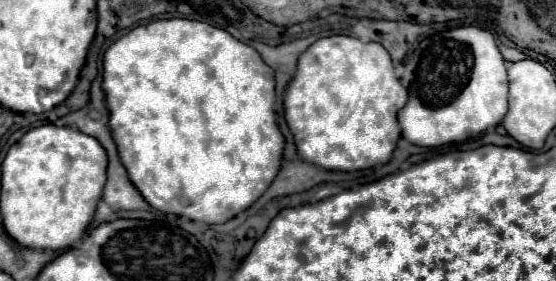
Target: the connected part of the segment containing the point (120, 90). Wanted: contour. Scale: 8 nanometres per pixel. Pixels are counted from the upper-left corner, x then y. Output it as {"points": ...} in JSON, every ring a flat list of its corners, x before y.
{"points":[[162,19,152,21,148,25,134,27,130,33,122,35,118,41,110,45,104,53,104,91,110,111,110,129,112,137,118,145,120,159,130,175,130,181,138,187,142,197,162,213,174,213,180,217,188,217,192,221,200,221,206,225,218,225,234,219,238,213,248,209,254,201,262,197,262,193,270,187,272,179,280,171,282,153,284,153,284,135,280,133,274,117,274,99,276,99,276,83,274,69,268,67,262,57,246,43,234,39,228,31,212,27,208,23,192,21,192,19]]}

